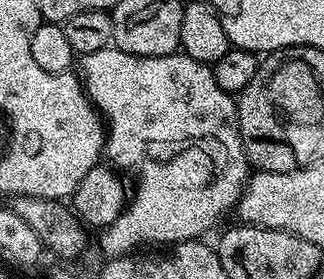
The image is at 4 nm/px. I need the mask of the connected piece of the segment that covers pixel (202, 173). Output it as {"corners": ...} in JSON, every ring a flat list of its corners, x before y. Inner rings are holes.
{"corners":[[109,45,98,49,98,53,90,53,79,60,79,74,82,76,84,90,87,92,88,100,92,107,99,112,100,119,106,124,106,138,104,140,104,155,107,162,111,164,117,172,125,176,133,175,136,178,136,192,131,192,127,200,124,211,111,223,110,226,103,228,100,239,100,247,105,251,108,257,127,256,135,252,135,247,144,247,147,243,166,243,164,245,173,245,180,242,188,242,191,239,203,240,210,234,224,218,240,202,240,194,244,192,244,186,248,184,250,178,250,164,244,146,242,137,238,129,238,113,236,112,236,101,231,95,227,95,214,81,214,73,211,66,206,63,194,61,194,57,177,53,175,55,163,55,162,57,138,57,120,50,115,45]]}

